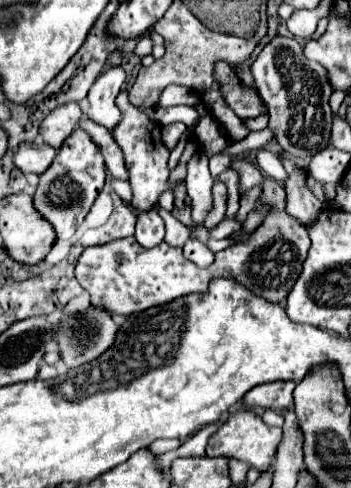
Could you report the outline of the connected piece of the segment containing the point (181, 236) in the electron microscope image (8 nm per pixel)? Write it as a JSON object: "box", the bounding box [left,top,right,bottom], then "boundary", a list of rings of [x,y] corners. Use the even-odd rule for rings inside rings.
{"box":[154,203,192,248],"boundary":[[[158,203],[154,207],[158,209],[160,216],[165,222],[166,233],[164,241],[170,246],[183,248],[192,230],[173,217],[171,212],[161,208]]]}

